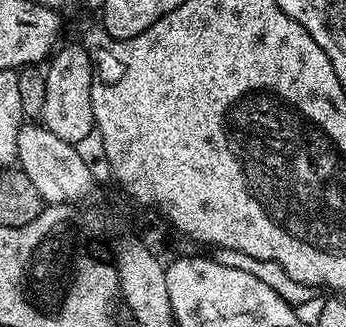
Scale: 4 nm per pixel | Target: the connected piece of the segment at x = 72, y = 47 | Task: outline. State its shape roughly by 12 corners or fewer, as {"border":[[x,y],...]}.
{"border":[[79,43],[47,61],[39,117],[62,142],[94,132],[92,59]]}

